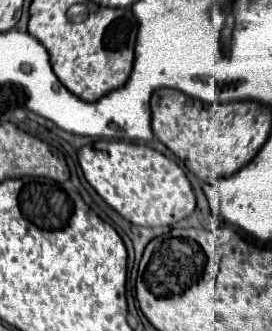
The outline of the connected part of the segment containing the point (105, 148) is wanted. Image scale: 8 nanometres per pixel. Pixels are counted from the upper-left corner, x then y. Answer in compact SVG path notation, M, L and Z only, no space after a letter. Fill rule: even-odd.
M94 141L78 151L78 163L94 191L134 225L174 225L188 217L196 207L196 197L184 171L170 157L148 145L130 141Z

